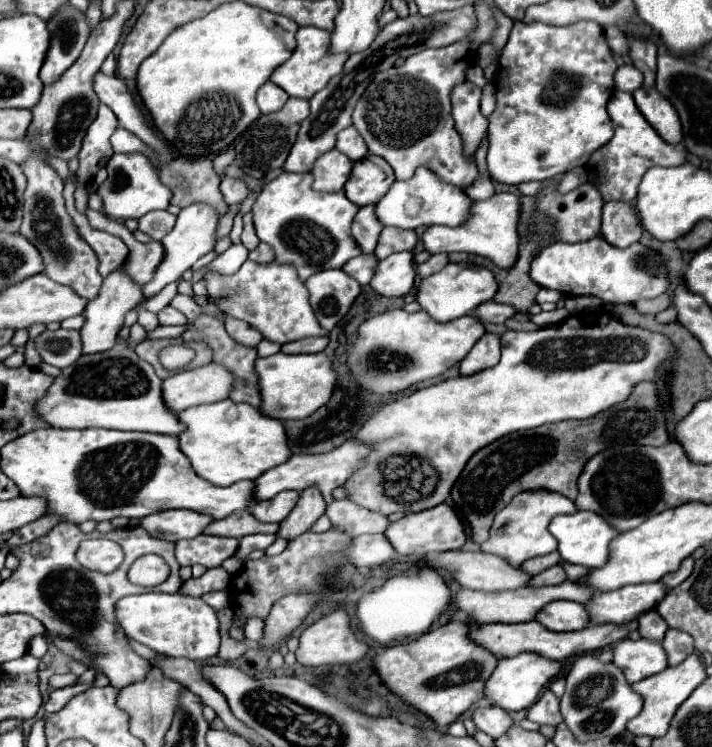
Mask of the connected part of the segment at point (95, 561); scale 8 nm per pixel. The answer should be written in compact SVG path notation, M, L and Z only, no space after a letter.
M106 538L84 540L76 552L76 560L88 570L110 574L124 562L124 552L116 542Z

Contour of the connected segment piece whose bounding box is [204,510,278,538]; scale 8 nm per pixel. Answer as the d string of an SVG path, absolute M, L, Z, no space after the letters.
M238 510L222 520L214 520L204 530L204 534L228 536L228 538L242 538L248 534L276 534L276 532L278 532L278 524L256 522L256 518L252 518L248 510Z

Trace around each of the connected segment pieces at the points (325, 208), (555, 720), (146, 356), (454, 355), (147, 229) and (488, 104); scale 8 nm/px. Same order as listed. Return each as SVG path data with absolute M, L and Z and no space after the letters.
M282 172L262 188L252 206L258 238L274 248L276 262L294 264L302 280L320 270L342 268L350 258L362 254L350 232L350 224L358 206L352 204L344 192L320 194L312 192L310 184L310 174Z
M546 688L544 694L528 708L528 720L538 724L550 724L550 726L558 726L562 722L558 698L552 694L552 690Z
M164 338L164 340L146 340L146 342L138 344L134 350L136 350L136 354L138 354L142 360L150 362L150 364L154 366L156 374L164 380L164 378L172 376L172 372L158 372L158 352L160 352L164 346L172 346L172 344L180 344L180 340L168 340L168 338Z
M386 310L358 326L356 340L346 352L346 366L352 380L362 390L370 394L396 394L412 384L444 374L470 352L484 332L486 328L474 316L462 316L440 324L424 312L408 314L404 310Z
M158 210L158 212L148 212L146 216L140 218L140 230L154 241L161 239L172 230L174 226L174 216L166 210Z
M488 84L482 88L482 114L490 116L492 110L496 106L496 98L494 98L494 86Z

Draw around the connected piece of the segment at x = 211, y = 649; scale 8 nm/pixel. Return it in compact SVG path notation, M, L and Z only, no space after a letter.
M146 592L138 596L126 596L116 602L116 620L126 636L152 648L158 654L182 656L194 662L202 662L218 654L220 634L216 612L200 598L186 594L160 594Z

